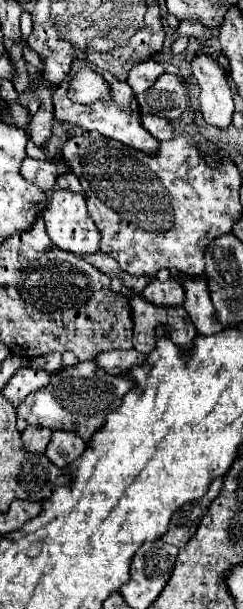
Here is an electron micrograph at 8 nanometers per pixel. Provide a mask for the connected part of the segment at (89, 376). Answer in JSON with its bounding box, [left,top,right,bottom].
[16,361,132,441]

